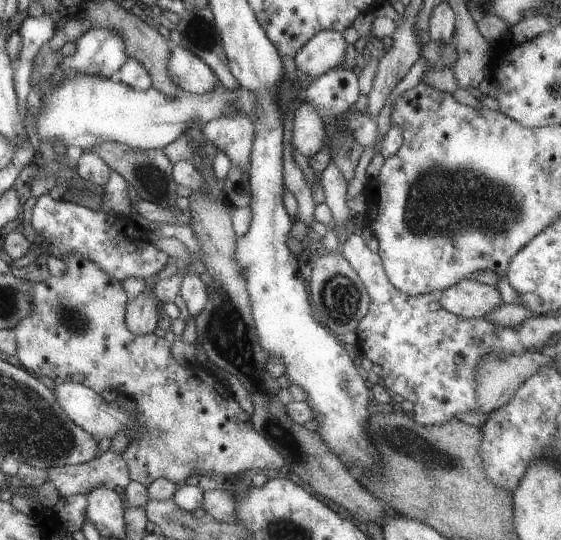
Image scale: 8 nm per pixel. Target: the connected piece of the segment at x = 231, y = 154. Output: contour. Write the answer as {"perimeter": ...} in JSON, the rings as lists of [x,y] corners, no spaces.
{"perimeter":[[[229,108],[219,118],[214,118],[203,125],[203,138],[219,149],[233,166],[243,168],[249,174],[249,152],[253,146],[252,120],[237,112],[237,108]]]}

